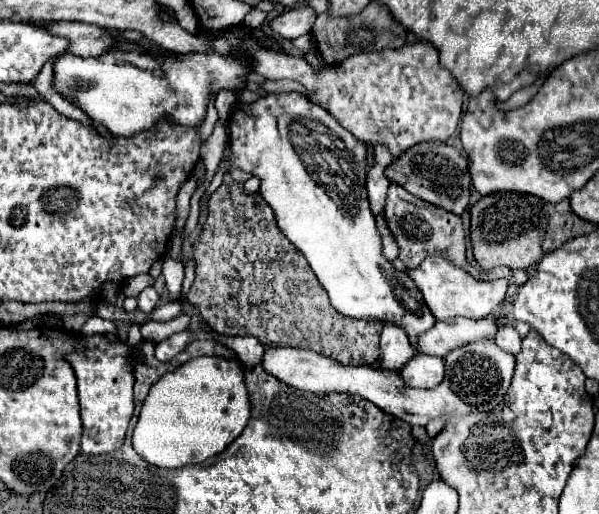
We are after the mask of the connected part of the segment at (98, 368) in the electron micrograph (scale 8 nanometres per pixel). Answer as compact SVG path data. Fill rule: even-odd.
M91 335L85 337L87 343L83 343L83 351L73 351L65 359L71 363L75 377L77 377L77 391L79 391L80 416L83 421L83 437L81 437L80 451L83 455L99 455L107 451L115 451L123 445L125 431L129 427L129 419L133 415L133 367L129 363L129 353L119 343L109 343L103 335Z

